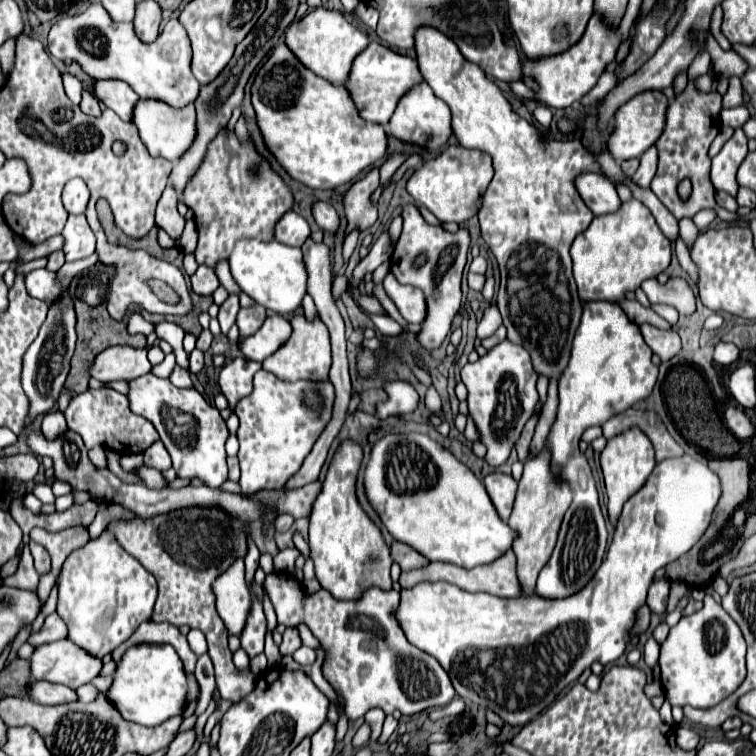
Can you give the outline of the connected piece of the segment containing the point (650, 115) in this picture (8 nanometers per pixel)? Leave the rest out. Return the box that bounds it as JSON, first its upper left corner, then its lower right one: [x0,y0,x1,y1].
[608,91,668,163]

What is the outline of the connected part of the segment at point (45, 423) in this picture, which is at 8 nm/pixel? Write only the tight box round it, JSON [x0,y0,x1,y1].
[42,409,66,439]

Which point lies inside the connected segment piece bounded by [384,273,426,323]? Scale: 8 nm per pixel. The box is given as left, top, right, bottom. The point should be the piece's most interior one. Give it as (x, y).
(410, 301)

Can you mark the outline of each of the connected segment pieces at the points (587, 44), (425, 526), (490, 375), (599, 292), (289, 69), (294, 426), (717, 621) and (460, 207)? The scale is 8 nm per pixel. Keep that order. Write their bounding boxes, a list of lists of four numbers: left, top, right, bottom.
[[510,15,618,109],[364,433,516,569],[462,341,538,467],[570,199,672,303],[252,43,388,189],[234,369,334,493],[660,595,746,709],[408,145,494,223]]

